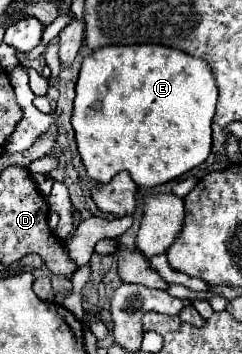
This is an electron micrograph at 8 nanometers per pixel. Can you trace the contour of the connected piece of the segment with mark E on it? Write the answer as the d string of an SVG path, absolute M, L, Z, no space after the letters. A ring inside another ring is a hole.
M109 45L91 51L81 65L71 125L87 175L109 183L119 171L129 171L139 187L155 187L201 165L211 153L211 121L217 85L205 61L161 45Z

